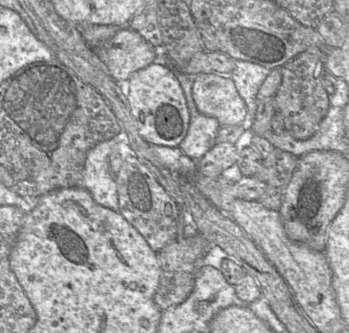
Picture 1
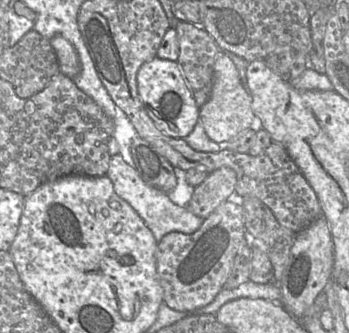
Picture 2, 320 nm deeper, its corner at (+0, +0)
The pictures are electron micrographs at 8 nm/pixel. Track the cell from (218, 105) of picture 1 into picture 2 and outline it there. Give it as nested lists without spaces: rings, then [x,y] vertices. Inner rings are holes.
[[[219,49],[213,67],[213,83],[208,100],[199,107],[199,120],[207,136],[214,142],[230,141],[245,130],[252,128],[255,132],[262,128],[252,109],[252,97],[245,90],[235,64]]]

